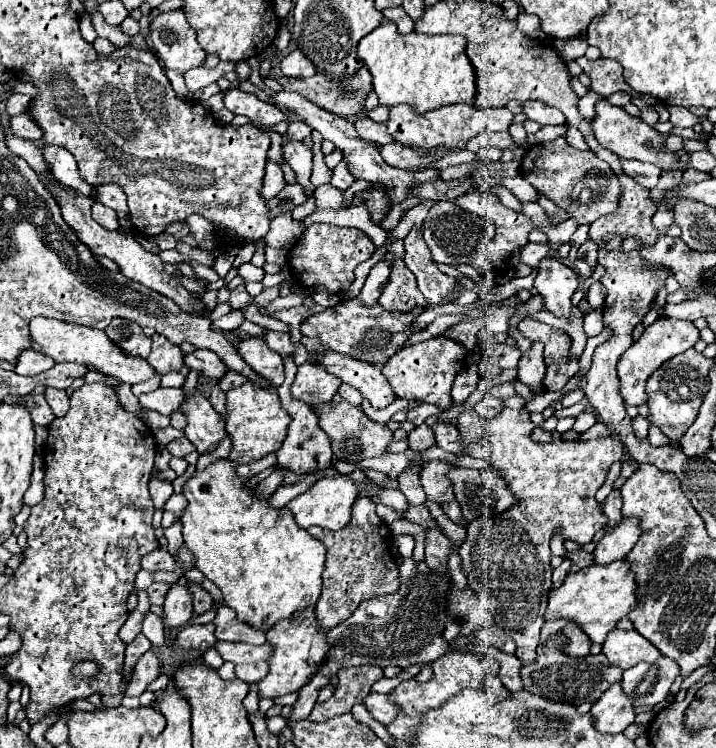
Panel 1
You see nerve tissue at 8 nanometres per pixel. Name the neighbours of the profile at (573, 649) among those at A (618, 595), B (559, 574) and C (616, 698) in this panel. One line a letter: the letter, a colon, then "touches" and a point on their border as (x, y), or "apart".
A: touches (582, 630)
B: apart
C: apart

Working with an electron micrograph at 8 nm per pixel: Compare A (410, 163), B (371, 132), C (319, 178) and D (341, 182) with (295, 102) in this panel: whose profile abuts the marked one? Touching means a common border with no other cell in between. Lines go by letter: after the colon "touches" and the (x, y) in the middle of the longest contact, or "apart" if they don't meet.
A: touches (395, 166)
B: touches (360, 135)
C: touches (320, 133)
D: touches (349, 170)

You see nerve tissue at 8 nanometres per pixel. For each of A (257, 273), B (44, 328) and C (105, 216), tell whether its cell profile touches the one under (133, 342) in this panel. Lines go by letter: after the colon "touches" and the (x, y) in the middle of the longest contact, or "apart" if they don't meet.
A: apart
B: touches (120, 348)
C: apart

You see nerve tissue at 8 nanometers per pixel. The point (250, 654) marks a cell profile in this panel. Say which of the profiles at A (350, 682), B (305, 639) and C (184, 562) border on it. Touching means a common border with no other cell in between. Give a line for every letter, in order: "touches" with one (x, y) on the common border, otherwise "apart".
A: apart
B: touches (271, 650)
C: apart

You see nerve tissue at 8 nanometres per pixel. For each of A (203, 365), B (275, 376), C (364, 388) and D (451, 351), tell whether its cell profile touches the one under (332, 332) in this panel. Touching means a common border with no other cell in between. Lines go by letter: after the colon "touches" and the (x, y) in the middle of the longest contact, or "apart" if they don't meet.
A: apart
B: apart
C: touches (355, 358)
D: touches (392, 356)

